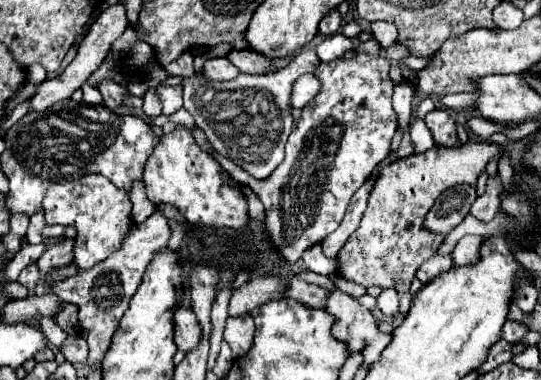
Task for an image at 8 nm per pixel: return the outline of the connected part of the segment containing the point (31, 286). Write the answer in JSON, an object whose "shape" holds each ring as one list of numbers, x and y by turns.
{"shape":[[37,262,29,264,29,266,27,266,27,268,21,272,21,276,19,276,19,282,21,282,21,284,27,288,27,290,35,290,39,280,41,280,41,270,39,270]]}

